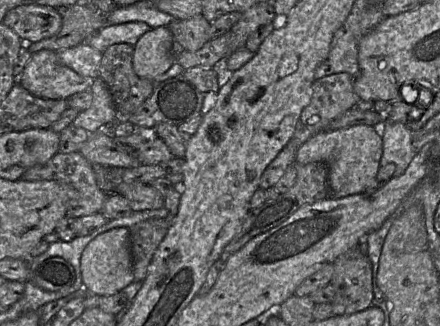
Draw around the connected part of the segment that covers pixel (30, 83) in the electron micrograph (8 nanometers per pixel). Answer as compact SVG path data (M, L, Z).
M43 49L32 54L16 83L38 98L67 99L91 88L93 80L63 65L56 51Z

